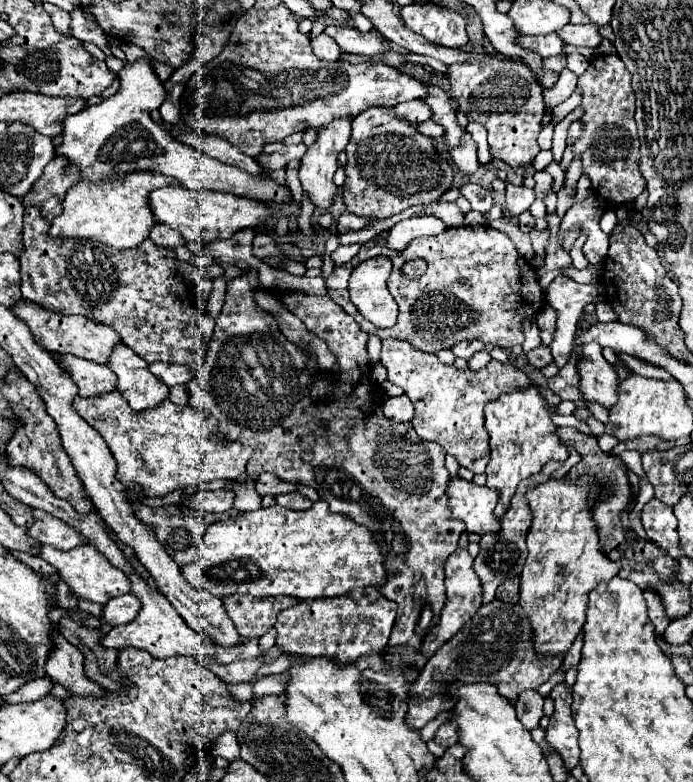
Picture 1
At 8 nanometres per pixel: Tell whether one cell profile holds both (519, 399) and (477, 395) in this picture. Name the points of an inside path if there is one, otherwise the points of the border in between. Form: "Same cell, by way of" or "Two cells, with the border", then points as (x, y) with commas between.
Two cells, with the border (485, 474), (490, 459), (490, 437), (484, 426), (485, 405), (489, 401), (498, 399), (499, 395), (503, 393), (527, 388), (532, 383)

